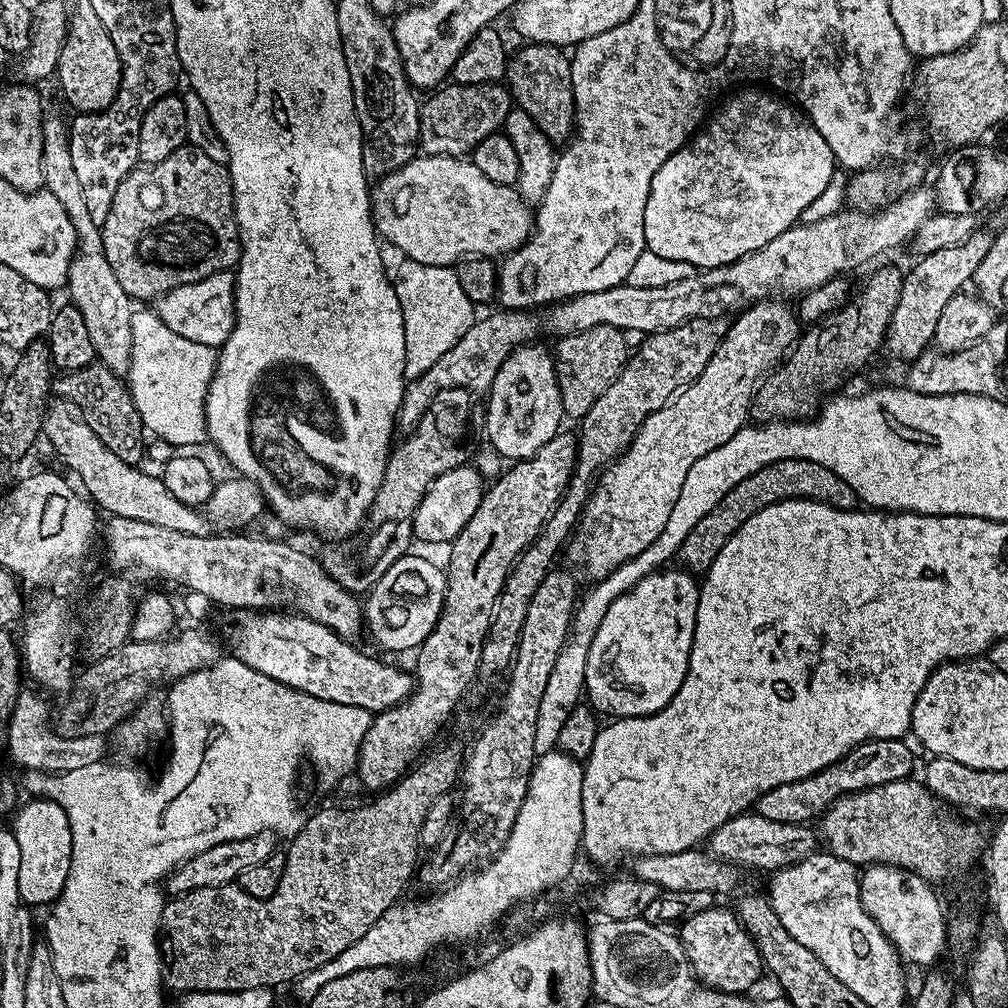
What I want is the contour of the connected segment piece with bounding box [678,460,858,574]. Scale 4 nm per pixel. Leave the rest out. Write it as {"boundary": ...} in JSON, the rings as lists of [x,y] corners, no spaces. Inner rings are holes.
{"boundary":[[[779,460],[770,466],[762,466],[762,470],[750,474],[750,478],[742,478],[742,482],[738,482],[738,486],[734,486],[734,490],[730,490],[730,494],[726,494],[722,502],[702,518],[690,534],[686,534],[678,553],[679,567],[693,574],[708,572],[722,546],[738,534],[740,527],[754,518],[758,510],[774,506],[779,500],[817,500],[838,510],[853,510],[858,504],[854,490],[850,490],[834,470],[826,470],[826,466],[818,466],[818,462],[809,460]]]}

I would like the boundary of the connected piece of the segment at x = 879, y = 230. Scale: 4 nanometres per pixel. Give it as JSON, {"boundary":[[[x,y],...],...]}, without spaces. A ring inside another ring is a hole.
{"boundary":[[[917,186],[908,189],[898,199],[892,200],[879,210],[847,210],[848,212],[836,212],[833,216],[824,216],[821,220],[814,221],[813,224],[797,222],[782,234],[778,234],[778,238],[774,238],[774,242],[766,242],[766,246],[754,250],[749,256],[738,258],[732,264],[698,270],[692,278],[670,282],[669,285],[643,288],[642,286],[630,286],[625,282],[610,290],[598,290],[594,294],[578,294],[568,300],[556,301],[551,305],[550,310],[545,311],[548,313],[545,314],[544,320],[539,316],[541,313],[536,310],[495,310],[496,312],[490,313],[489,316],[481,315],[476,323],[470,326],[470,330],[466,330],[466,334],[462,334],[462,339],[459,340],[458,346],[454,346],[454,350],[446,350],[446,354],[442,354],[442,358],[438,358],[438,362],[434,362],[434,366],[430,366],[430,370],[426,370],[426,374],[407,381],[404,401],[398,417],[399,427],[404,430],[415,428],[416,423],[422,418],[422,414],[426,414],[430,402],[434,402],[434,398],[443,388],[467,388],[473,394],[487,393],[502,366],[502,362],[506,362],[509,354],[521,344],[535,341],[539,337],[536,335],[539,334],[543,324],[553,332],[553,337],[556,338],[582,334],[582,330],[594,330],[594,326],[614,326],[621,332],[642,330],[645,334],[651,334],[670,330],[674,326],[684,324],[687,320],[693,320],[699,316],[727,317],[728,312],[735,313],[737,310],[750,308],[769,298],[792,298],[788,296],[796,298],[826,282],[843,277],[848,274],[844,272],[852,272],[855,268],[870,263],[875,256],[882,255],[887,248],[896,248],[902,243],[905,245],[913,233],[918,230],[918,226],[922,226],[922,222],[926,222],[926,218],[934,215],[937,211],[936,193],[931,187],[924,187]]]}

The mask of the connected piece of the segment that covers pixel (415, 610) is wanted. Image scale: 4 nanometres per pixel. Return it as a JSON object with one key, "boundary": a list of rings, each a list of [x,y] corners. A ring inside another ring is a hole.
{"boundary":[[[409,554],[398,558],[398,562],[394,562],[394,566],[390,566],[390,570],[386,570],[386,574],[382,574],[379,582],[367,593],[368,604],[366,600],[363,605],[367,635],[372,635],[388,652],[404,652],[407,648],[419,648],[438,622],[438,614],[444,605],[445,579],[445,569],[441,565],[439,568],[434,561],[427,560],[424,556]]]}

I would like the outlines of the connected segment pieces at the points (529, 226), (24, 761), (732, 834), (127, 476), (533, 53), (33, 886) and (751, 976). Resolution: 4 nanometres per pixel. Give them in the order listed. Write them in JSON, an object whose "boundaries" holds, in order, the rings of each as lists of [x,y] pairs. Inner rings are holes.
{"boundaries":[[[[417,155],[415,160],[412,160],[406,166],[402,166],[396,172],[379,177],[371,189],[370,199],[372,201],[372,221],[376,223],[377,233],[385,241],[388,239],[398,251],[404,252],[400,254],[403,254],[407,259],[414,262],[422,262],[426,266],[442,266],[447,268],[467,257],[503,258],[508,253],[513,252],[514,249],[522,247],[527,242],[529,236],[531,236],[534,227],[533,209],[530,207],[529,201],[522,199],[519,191],[513,185],[490,182],[490,178],[486,178],[486,174],[482,174],[482,170],[478,170],[478,166],[474,166],[471,159],[459,156]]],[[[25,689],[19,696],[17,708],[11,714],[8,725],[8,752],[11,758],[27,771],[50,772],[60,775],[70,770],[78,770],[79,767],[92,766],[94,763],[107,757],[106,750],[110,748],[110,742],[107,736],[92,734],[82,735],[78,738],[66,738],[60,733],[55,732],[52,727],[52,713],[47,702],[36,692]]],[[[754,810],[730,818],[718,826],[706,841],[706,848],[717,860],[735,864],[741,869],[761,868],[765,874],[779,872],[781,868],[802,862],[818,848],[818,836],[808,824],[783,824],[762,818]]],[[[56,398],[47,405],[42,417],[42,436],[45,441],[48,439],[48,444],[56,451],[57,458],[80,479],[79,487],[87,493],[91,503],[101,513],[118,518],[134,518],[137,522],[150,522],[150,526],[166,526],[166,530],[178,530],[182,534],[209,535],[210,521],[199,507],[186,502],[178,502],[178,498],[174,498],[174,494],[170,494],[170,490],[164,485],[163,479],[159,475],[151,476],[150,473],[143,472],[143,467],[122,462],[122,458],[118,458],[118,454],[114,454],[114,450],[107,448],[96,437],[95,431],[81,419],[79,407],[68,399]]],[[[528,42],[520,47],[524,48],[511,53],[506,75],[506,84],[512,93],[515,107],[530,114],[538,130],[542,130],[542,134],[546,134],[553,145],[563,145],[573,135],[576,126],[576,103],[569,53],[552,44]]],[[[32,798],[29,804],[21,803],[15,813],[16,821],[10,828],[11,835],[16,836],[21,846],[21,869],[18,872],[18,889],[25,904],[51,905],[62,894],[66,878],[70,872],[70,837],[68,819],[52,800]]],[[[713,906],[687,917],[680,926],[680,943],[684,945],[684,953],[688,955],[692,973],[704,987],[717,988],[720,992],[744,994],[760,975],[765,975],[766,969],[760,959],[759,950],[731,907]]]]}

